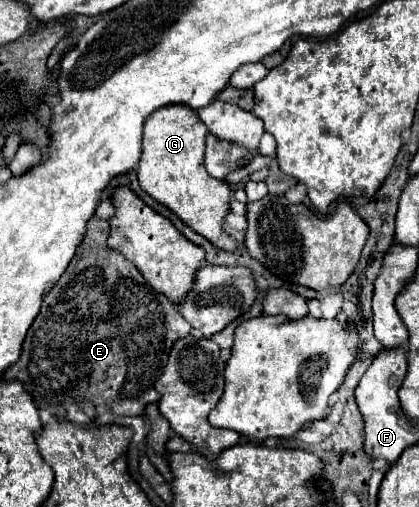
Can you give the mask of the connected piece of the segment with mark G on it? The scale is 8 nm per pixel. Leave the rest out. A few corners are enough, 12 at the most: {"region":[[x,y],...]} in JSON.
{"region":[[184,104],[152,112],[146,194],[232,252],[232,192],[204,168],[208,132]]}

